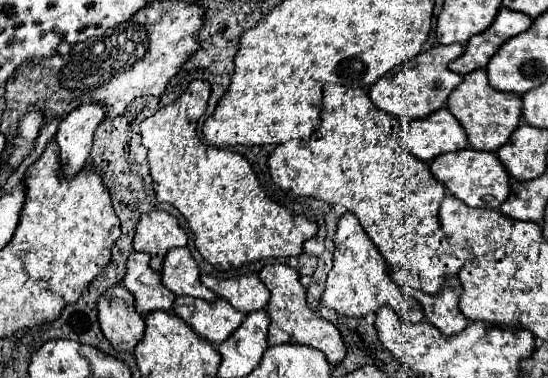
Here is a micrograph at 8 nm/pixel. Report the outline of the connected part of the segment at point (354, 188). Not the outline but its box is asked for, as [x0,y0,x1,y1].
[267,82,473,294]

